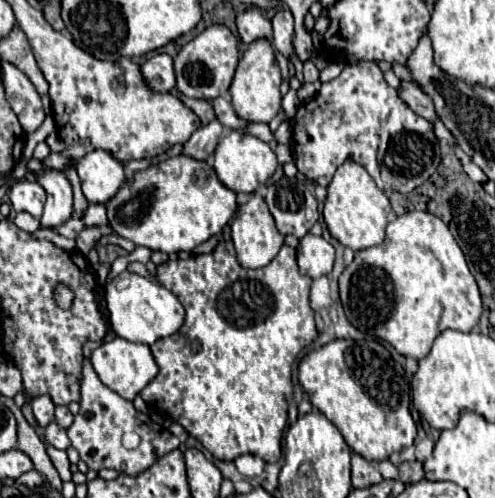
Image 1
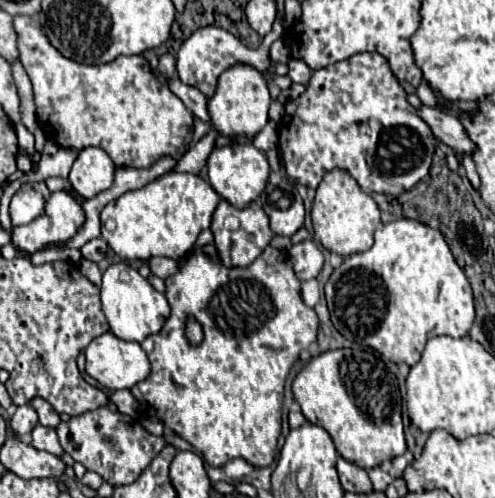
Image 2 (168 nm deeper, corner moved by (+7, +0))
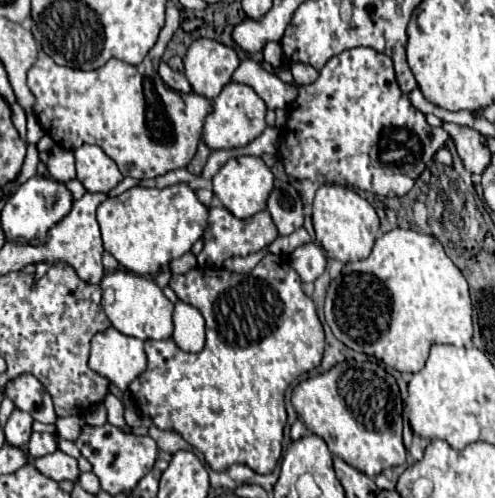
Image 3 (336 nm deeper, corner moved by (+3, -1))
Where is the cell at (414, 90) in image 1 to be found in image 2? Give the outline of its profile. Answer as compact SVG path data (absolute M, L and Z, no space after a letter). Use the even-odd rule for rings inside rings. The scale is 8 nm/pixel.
M423 106L419 110L419 116L429 124L429 128L437 136L437 140L447 144L449 148L453 148L457 154L471 156L477 150L477 146L467 136L467 130L463 128L459 118L449 116L445 112L441 112L439 108L429 108L429 106Z

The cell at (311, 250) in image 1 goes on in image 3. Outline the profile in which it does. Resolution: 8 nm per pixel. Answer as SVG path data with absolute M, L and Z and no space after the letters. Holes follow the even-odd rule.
M305 243L289 255L291 267L299 273L301 281L315 281L325 271L325 253L315 243Z

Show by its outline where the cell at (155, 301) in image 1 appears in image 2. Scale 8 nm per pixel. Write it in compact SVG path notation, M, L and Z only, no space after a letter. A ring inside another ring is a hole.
M125 262L111 264L103 272L103 284L101 284L101 306L109 322L109 330L121 338L121 340L133 340L143 342L147 336L157 334L165 320L171 314L167 298L157 292L147 278L143 278L135 268L131 268Z

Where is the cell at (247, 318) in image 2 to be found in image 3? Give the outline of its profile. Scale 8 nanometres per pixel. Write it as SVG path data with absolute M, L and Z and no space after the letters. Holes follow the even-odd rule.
M267 253L253 271L249 273L233 273L233 271L227 271L227 269L191 269L189 273L185 275L173 275L171 281L169 281L169 287L175 291L175 295L197 307L201 311L201 315L205 317L205 323L207 323L207 343L203 347L203 351L199 355L187 355L185 351L181 351L177 347L177 343L173 341L173 337L169 339L161 339L161 341L145 341L145 353L147 353L147 371L141 373L129 387L131 395L133 395L133 403L135 407L141 411L143 417L149 417L159 429L173 429L177 433L181 433L181 437L185 437L185 441L189 441L197 451L203 453L207 465L213 469L213 471L225 471L229 469L231 465L235 463L243 463L247 467L251 467L253 471L257 473L271 473L277 465L277 461L280 461L282 457L282 443L283 443L283 429L287 424L287 413L285 413L285 391L289 387L289 383L301 375L301 373L307 373L311 369L315 369L319 363L321 363L321 357L323 357L323 345L325 345L325 337L323 337L323 327L321 327L321 321L317 317L317 311L315 311L315 305L313 301L303 293L301 289L301 279L297 277L297 271L289 265L289 259L285 255L273 255L273 253Z

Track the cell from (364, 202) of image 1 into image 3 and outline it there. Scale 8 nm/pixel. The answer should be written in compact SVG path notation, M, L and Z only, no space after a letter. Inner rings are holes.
M327 183L317 189L313 201L313 227L315 227L317 243L325 249L325 253L331 259L349 263L349 261L365 259L371 253L379 231L379 217L371 207L371 203L359 197L353 189Z

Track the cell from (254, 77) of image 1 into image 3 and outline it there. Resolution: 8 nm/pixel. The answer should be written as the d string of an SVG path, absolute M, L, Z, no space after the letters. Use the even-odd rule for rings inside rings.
M229 81L211 105L213 105L213 109L211 109L209 117L205 119L205 131L203 131L203 141L207 143L207 147L211 151L243 147L243 145L251 143L255 137L259 137L267 127L267 123L265 123L267 105L255 93L255 89L249 85Z

